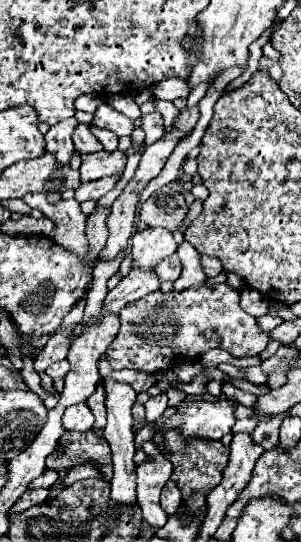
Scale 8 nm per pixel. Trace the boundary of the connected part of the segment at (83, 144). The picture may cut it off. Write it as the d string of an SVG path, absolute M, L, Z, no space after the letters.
M89 123L77 125L77 129L73 131L73 143L75 143L75 151L79 151L79 153L95 153L95 151L103 149L103 145L97 141L97 137L93 137Z

